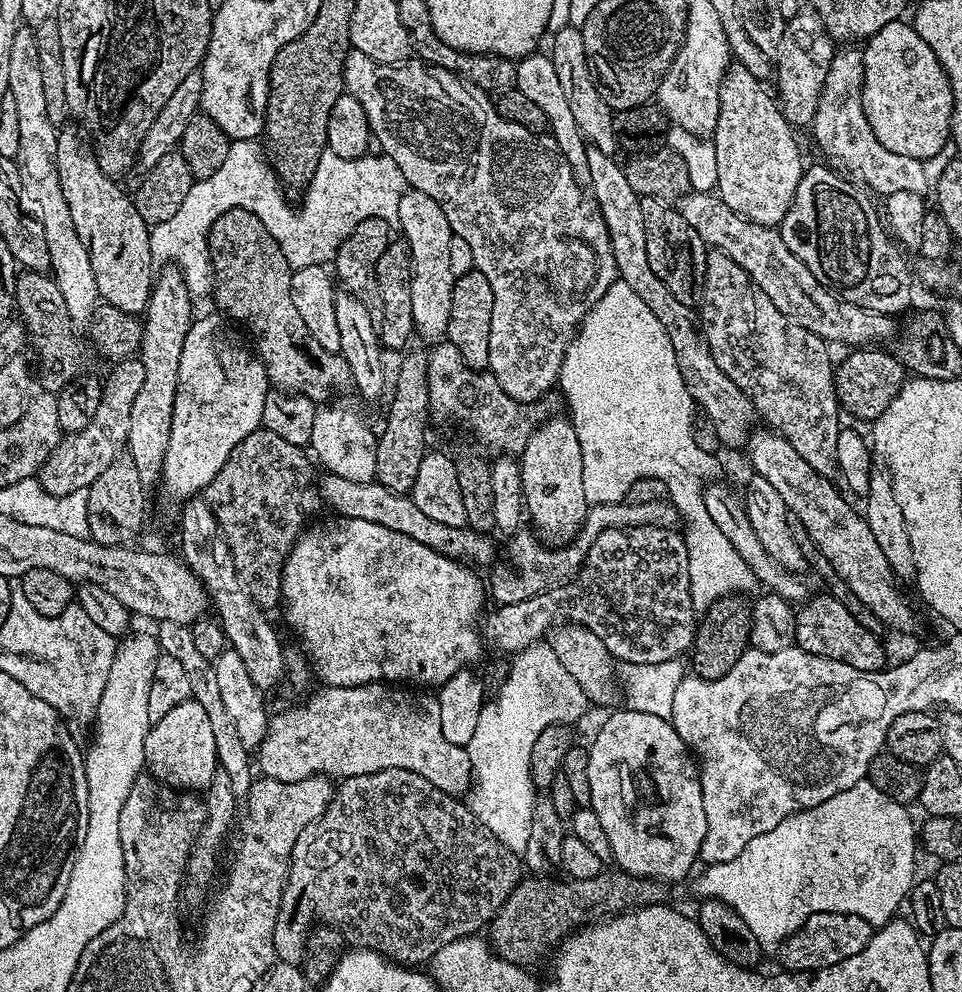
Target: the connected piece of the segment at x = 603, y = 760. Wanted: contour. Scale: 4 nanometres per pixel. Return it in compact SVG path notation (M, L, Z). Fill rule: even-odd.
M627 706L621 707L621 712L616 712L600 729L596 732L596 737L593 738L592 744L587 745L588 750L588 777L590 778L590 798L592 799L591 807L594 810L594 814L598 814L598 822L602 822L602 830L606 830L606 838L610 842L610 848L612 850L612 860L614 861L615 867L619 871L627 872L629 876L646 876L650 880L659 880L661 882L673 882L672 880L680 880L688 871L691 870L695 864L698 864L700 860L700 847L702 842L706 838L706 806L702 806L702 786L700 785L700 769L698 767L697 761L694 759L689 747L685 744L682 737L674 730L671 719L663 720L658 718L654 714L642 714L638 710L629 708Z

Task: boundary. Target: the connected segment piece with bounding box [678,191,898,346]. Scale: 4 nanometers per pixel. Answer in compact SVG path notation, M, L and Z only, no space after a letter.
M689 191L688 195L680 197L678 210L682 218L698 230L698 238L702 238L709 249L725 252L734 258L734 262L746 270L748 277L760 287L766 298L770 298L770 302L774 302L774 306L778 306L778 310L782 310L782 314L798 322L798 326L806 326L806 330L818 334L824 341L852 344L848 346L876 346L881 343L879 340L886 339L888 335L891 337L897 331L898 324L892 321L895 319L889 313L866 310L862 306L854 306L854 302L841 300L810 271L802 258L793 254L775 227L758 225L740 216L718 195Z

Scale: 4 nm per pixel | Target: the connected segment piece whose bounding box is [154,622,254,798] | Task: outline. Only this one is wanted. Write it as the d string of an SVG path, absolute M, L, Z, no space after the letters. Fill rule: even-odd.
M164 622L157 628L160 629L155 629L154 635L160 641L161 653L182 662L182 666L190 678L192 699L198 702L198 706L202 706L202 710L206 710L206 719L210 722L210 731L214 733L214 750L216 751L218 766L226 770L236 797L247 797L254 779L254 773L252 773L252 768L254 772L254 760L253 757L252 760L248 757L251 756L250 750L246 746L242 746L242 738L238 734L238 729L234 727L234 718L230 718L230 714L226 710L226 702L222 702L215 663L202 658L202 653L194 647L194 634L191 627Z

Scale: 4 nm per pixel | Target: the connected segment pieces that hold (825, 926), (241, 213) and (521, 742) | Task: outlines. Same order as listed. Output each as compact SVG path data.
M823 912L810 914L806 922L792 936L786 937L779 945L781 969L793 974L797 972L817 972L819 968L829 968L846 958L854 958L870 942L874 926L866 922L866 918L858 918L854 914L841 912Z
M235 208L222 214L208 235L208 253L212 259L214 297L221 308L217 309L252 335L254 351L277 389L321 398L332 387L340 388L351 381L343 356L322 350L314 334L306 330L306 322L302 322L290 294L294 269L286 262L286 254L282 254L270 230L254 213Z
M533 642L511 657L508 677L494 699L478 714L474 738L466 746L474 783L470 788L472 813L511 852L522 854L529 841L531 811L538 789L532 784L530 750L542 730L551 724L571 725L587 708L588 695L558 662L555 647Z

